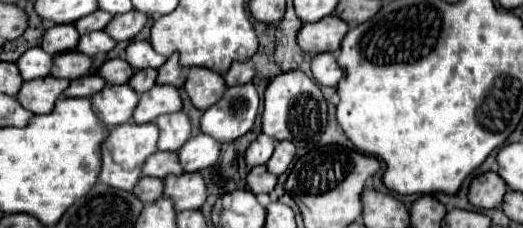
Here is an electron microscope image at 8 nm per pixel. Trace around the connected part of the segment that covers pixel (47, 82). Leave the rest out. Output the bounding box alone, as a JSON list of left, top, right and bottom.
[16,75,70,115]

